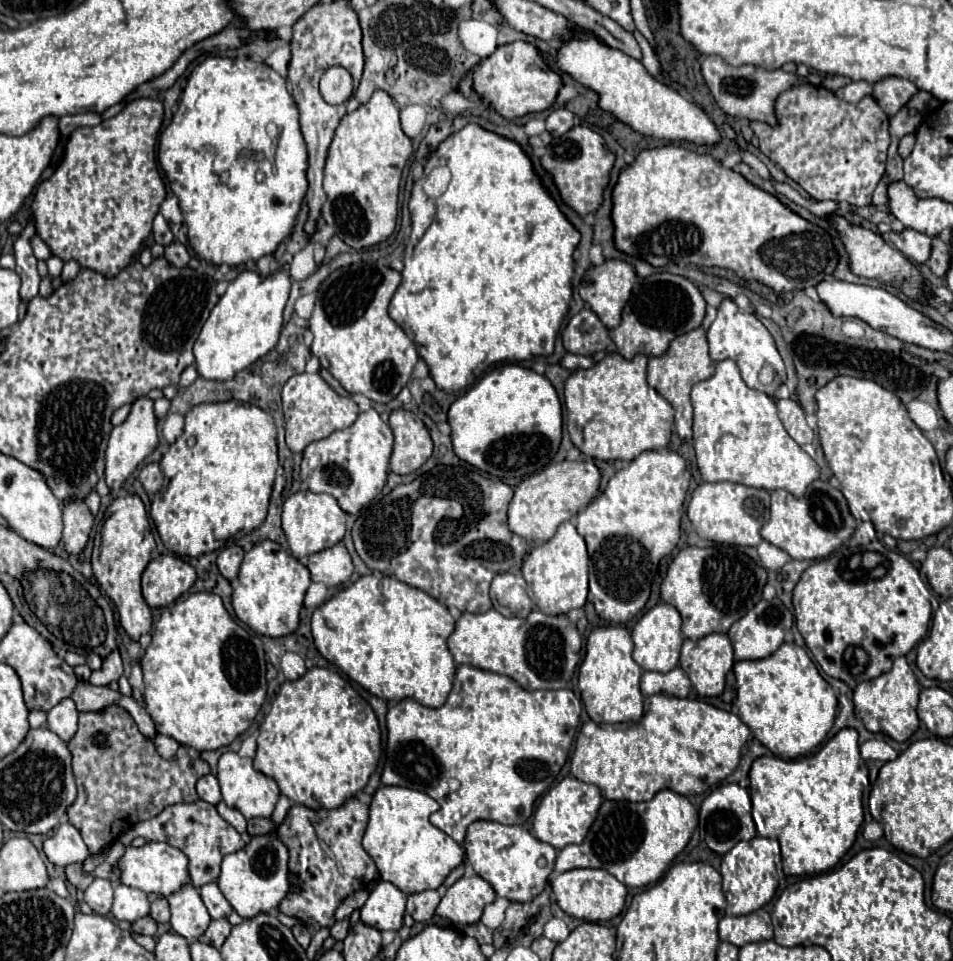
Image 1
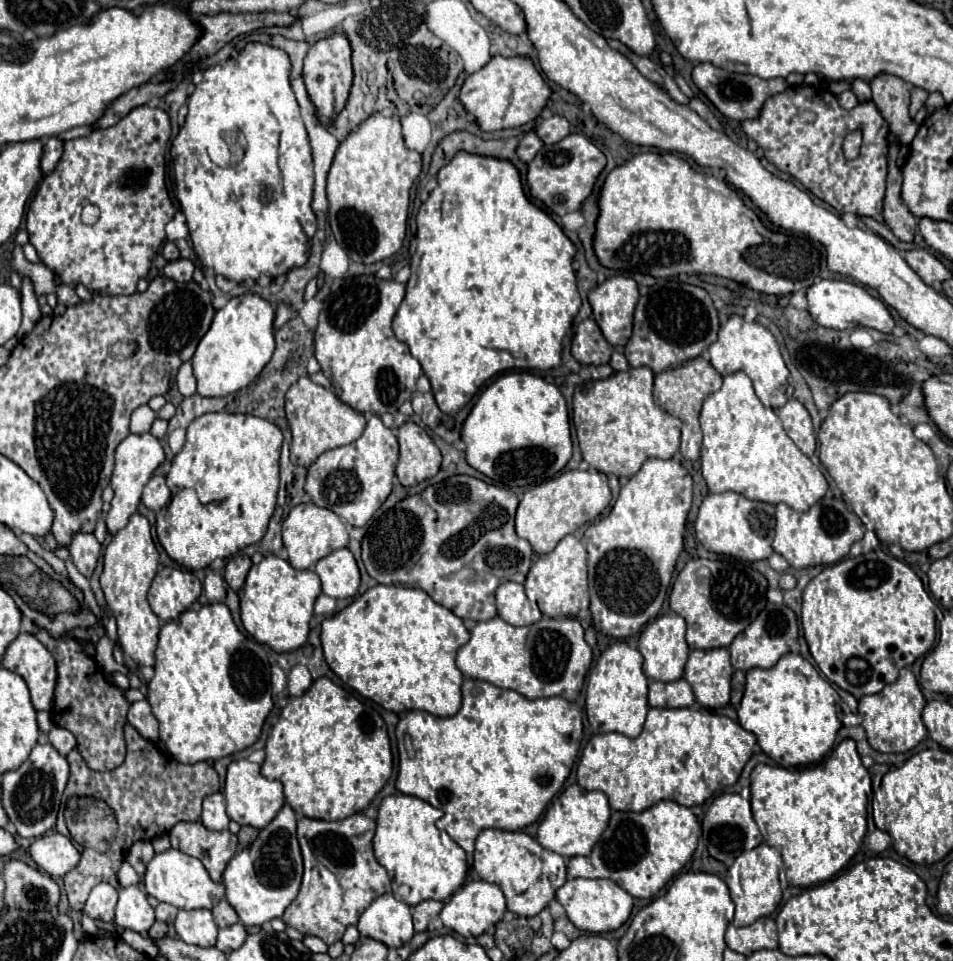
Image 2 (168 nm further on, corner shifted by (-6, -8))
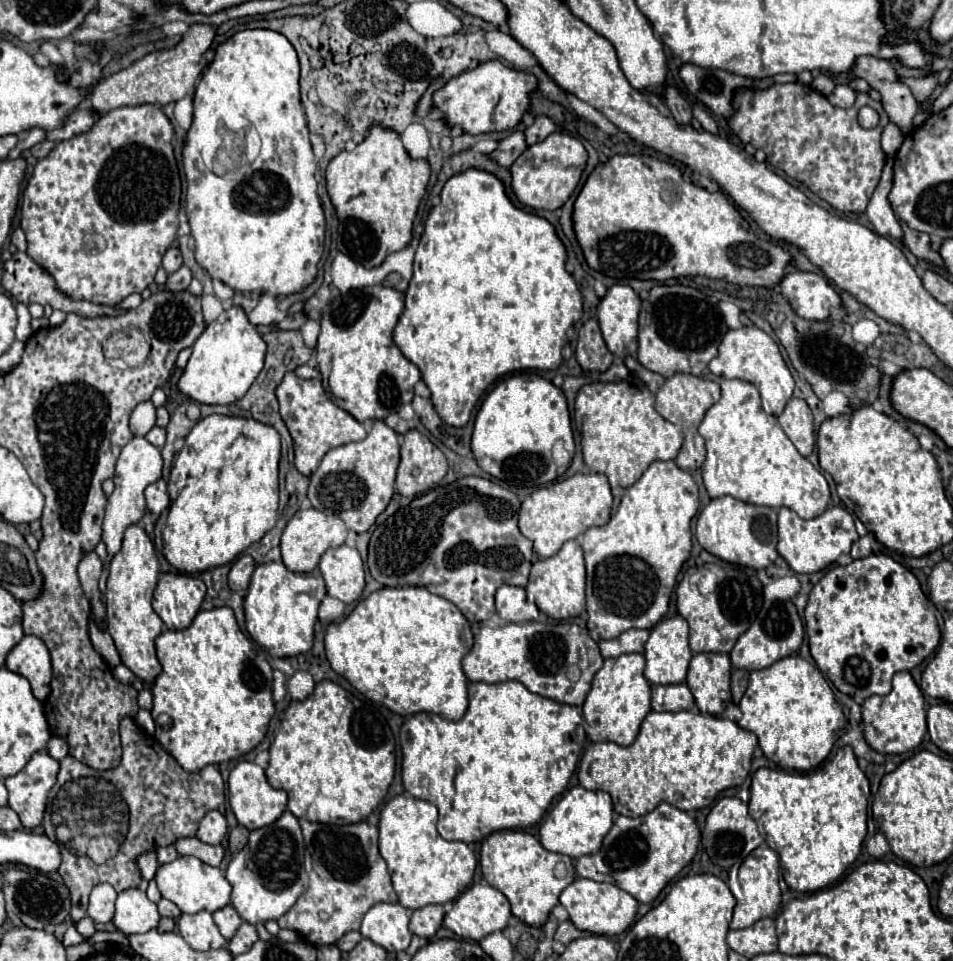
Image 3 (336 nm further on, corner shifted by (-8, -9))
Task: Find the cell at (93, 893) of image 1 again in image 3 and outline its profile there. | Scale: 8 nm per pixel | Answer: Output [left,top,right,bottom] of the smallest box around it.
[88,883,116,923]

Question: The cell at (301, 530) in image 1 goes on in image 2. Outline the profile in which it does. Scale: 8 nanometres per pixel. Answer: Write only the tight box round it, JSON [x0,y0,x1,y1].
[282,502,348,570]

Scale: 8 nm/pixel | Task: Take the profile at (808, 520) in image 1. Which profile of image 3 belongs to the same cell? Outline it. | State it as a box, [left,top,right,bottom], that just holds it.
[778,507,858,573]

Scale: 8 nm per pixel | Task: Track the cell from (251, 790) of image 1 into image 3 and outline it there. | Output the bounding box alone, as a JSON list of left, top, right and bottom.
[228,761,286,829]

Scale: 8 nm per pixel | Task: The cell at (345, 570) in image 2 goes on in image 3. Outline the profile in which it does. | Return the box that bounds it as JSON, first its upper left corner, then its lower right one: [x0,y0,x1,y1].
[320,545,364,603]

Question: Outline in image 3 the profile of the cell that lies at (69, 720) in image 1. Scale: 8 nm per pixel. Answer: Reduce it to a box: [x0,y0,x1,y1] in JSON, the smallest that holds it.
[48,737,68,759]

